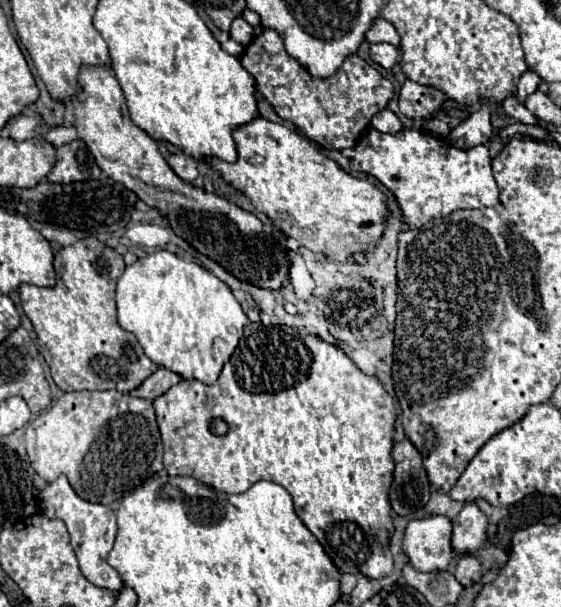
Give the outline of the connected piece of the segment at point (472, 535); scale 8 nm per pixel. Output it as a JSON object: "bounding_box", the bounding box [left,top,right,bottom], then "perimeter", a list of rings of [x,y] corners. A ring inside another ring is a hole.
{"bounding_box":[451,502,487,556],"perimeter":[[[467,502],[457,522],[453,524],[451,546],[457,556],[475,554],[487,540],[487,516],[477,508],[475,502]]]}

